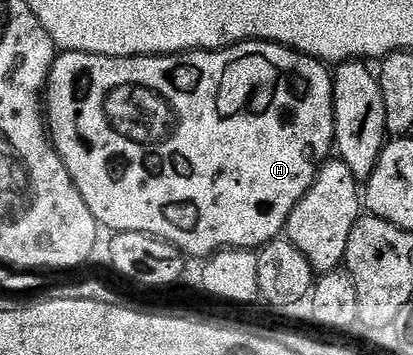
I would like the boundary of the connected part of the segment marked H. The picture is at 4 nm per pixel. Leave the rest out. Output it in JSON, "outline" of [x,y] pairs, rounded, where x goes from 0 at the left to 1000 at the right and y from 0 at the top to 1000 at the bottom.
{"outline":[[[593,113],[586,124],[564,124],[559,135],[533,135],[513,146],[446,146],[419,158],[235,158],[211,146],[153,144],[133,155],[131,180],[121,192],[121,214],[111,225],[107,251],[107,335],[116,352],[116,380],[131,408],[131,420],[145,434],[174,513],[184,513],[184,535],[203,558],[213,592],[240,625],[249,645],[269,642],[269,656],[291,654],[346,654],[361,665],[375,665],[390,676],[404,676],[409,687],[421,687],[453,724],[489,721],[506,727],[540,701],[608,701],[622,704],[634,690],[676,673],[685,662],[697,614],[707,592],[736,558],[736,546],[770,496],[770,479],[789,459],[809,417],[809,231],[804,203],[777,169],[760,169],[751,158],[738,158],[731,146],[717,146],[707,135],[690,135],[685,124],[656,124],[651,113]]]}

